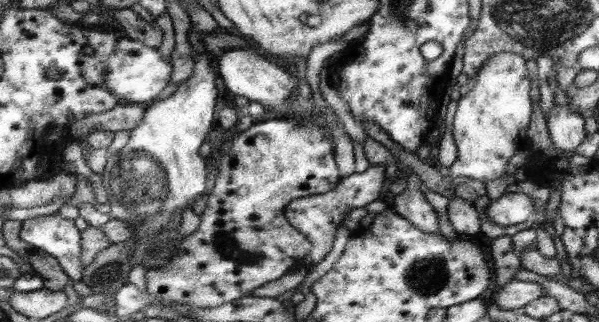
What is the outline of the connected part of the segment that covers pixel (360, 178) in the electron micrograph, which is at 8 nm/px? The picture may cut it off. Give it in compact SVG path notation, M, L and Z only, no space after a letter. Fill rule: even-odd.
M386 165L369 166L362 173L353 172L350 176L343 178L343 181L338 183L335 189L327 191L327 193L294 199L287 204L285 210L287 221L301 233L304 233L313 244L311 251L303 261L306 268L311 269L314 265L323 261L324 257L330 252L336 229L345 220L343 213L345 213L346 207L347 209L365 207L372 201L381 198L379 191L381 191L381 185L386 179L384 169Z

